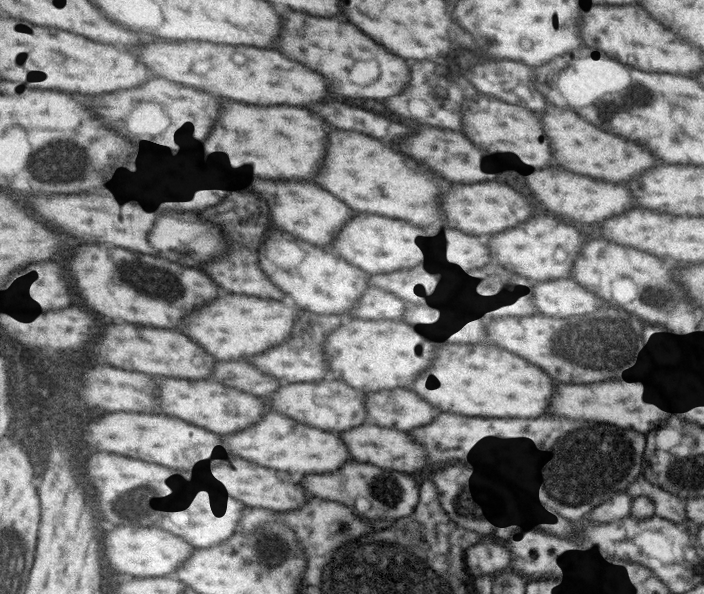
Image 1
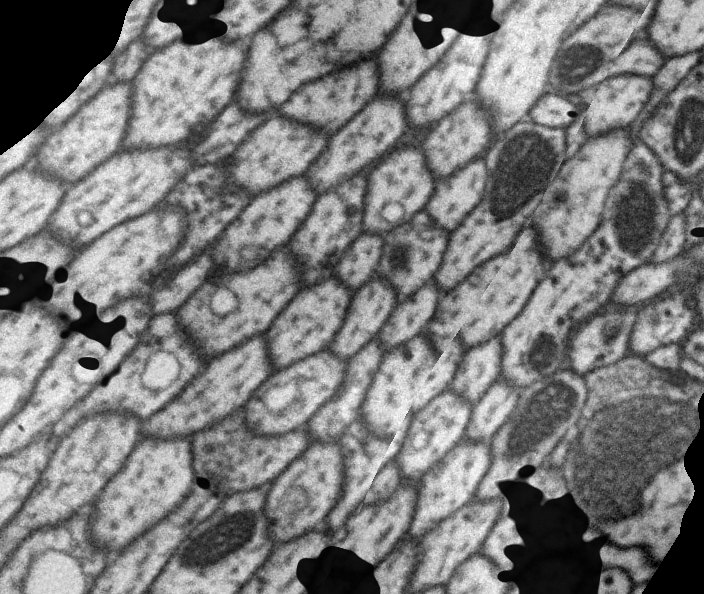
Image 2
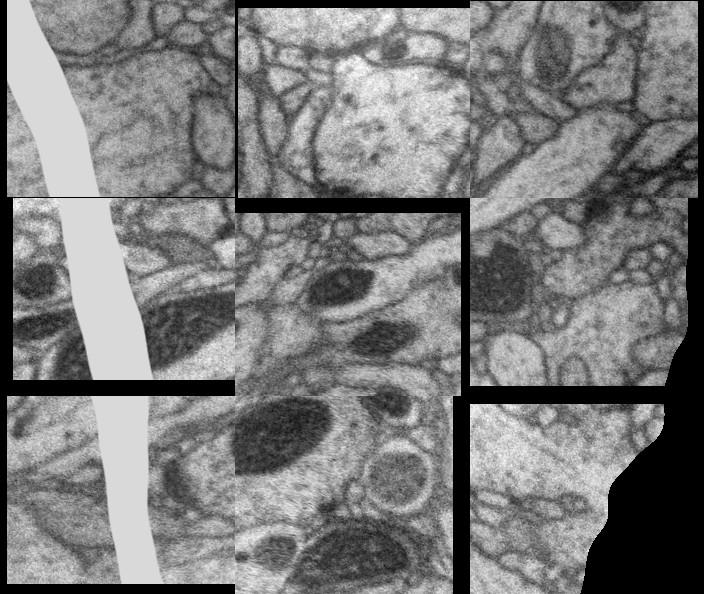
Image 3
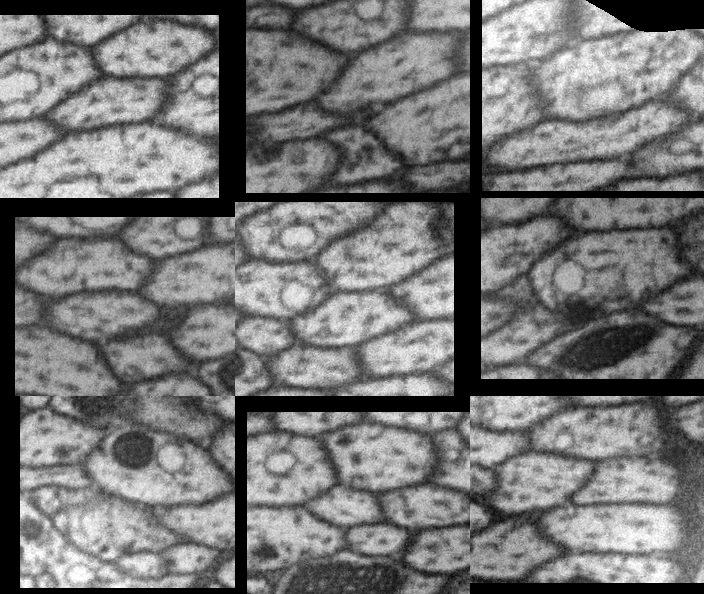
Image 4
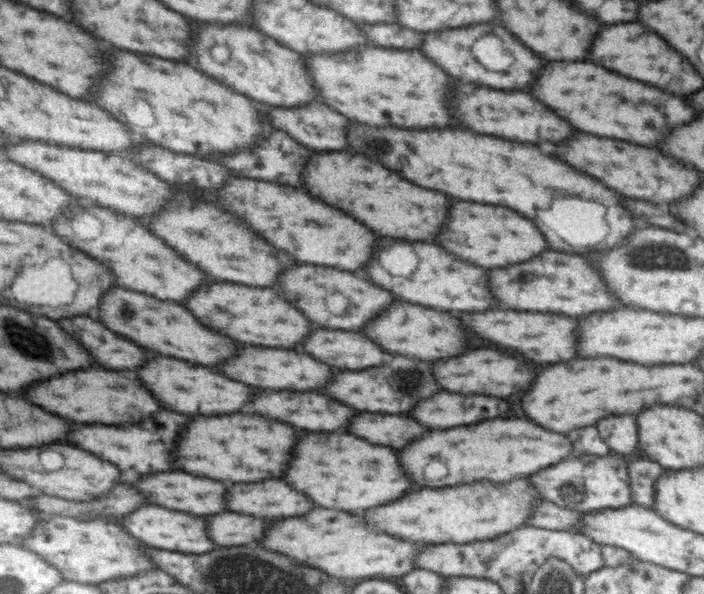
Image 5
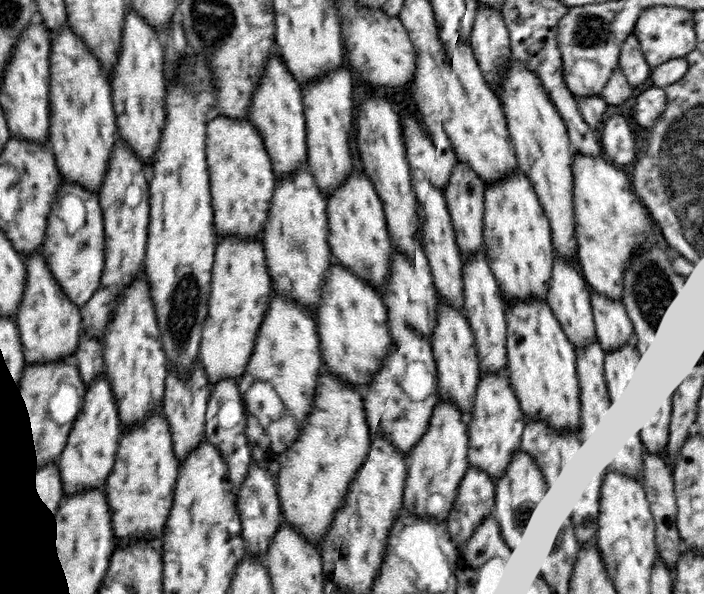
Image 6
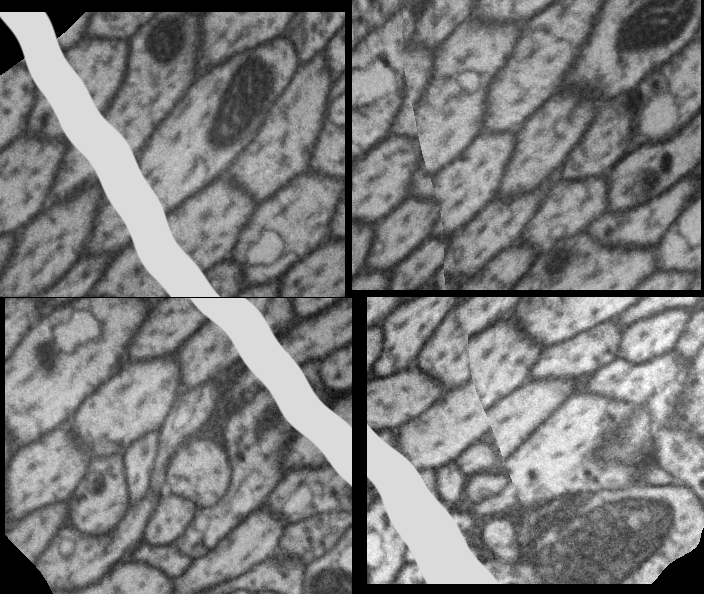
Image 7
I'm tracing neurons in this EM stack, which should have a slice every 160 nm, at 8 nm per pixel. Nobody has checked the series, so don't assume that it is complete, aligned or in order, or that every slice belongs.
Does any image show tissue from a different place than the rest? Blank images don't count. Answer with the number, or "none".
3

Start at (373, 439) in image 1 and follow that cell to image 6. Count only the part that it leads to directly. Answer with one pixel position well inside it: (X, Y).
(613, 328)

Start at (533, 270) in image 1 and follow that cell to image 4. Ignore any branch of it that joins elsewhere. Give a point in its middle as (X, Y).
(214, 332)

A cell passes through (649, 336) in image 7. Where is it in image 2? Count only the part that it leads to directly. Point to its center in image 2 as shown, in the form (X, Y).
(450, 484)

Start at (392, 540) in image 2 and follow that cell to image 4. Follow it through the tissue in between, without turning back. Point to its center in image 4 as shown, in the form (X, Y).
(537, 482)

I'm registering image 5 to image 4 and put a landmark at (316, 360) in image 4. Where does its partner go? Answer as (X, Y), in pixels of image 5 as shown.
(316, 366)

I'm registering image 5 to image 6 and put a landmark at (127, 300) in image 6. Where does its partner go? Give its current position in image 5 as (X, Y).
(393, 83)

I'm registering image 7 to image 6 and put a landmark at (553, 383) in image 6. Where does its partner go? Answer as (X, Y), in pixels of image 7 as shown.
(572, 304)

